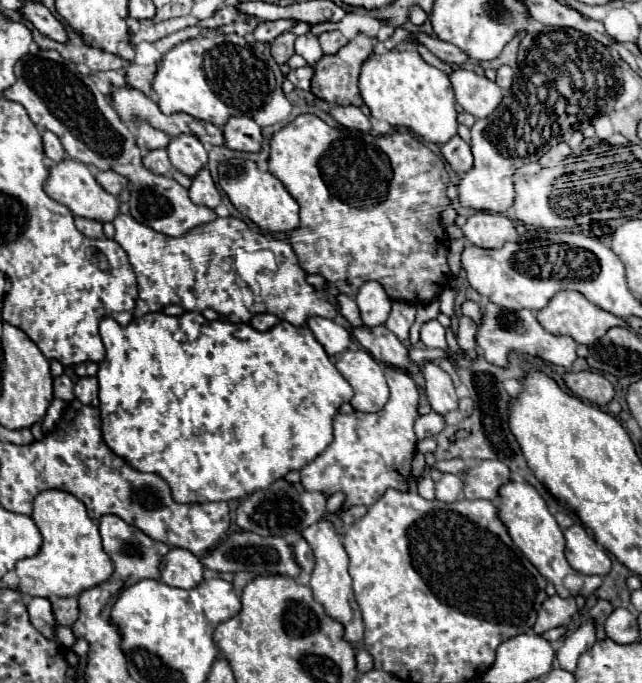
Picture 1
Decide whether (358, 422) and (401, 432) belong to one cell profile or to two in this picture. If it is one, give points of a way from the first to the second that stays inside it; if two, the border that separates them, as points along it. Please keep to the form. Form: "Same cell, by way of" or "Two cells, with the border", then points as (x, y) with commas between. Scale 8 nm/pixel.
Same cell, by way of (398, 436)

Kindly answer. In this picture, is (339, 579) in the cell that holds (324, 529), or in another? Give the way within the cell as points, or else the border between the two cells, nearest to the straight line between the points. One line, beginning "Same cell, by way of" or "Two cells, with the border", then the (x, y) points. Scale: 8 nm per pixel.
Same cell, by way of (333, 574)

